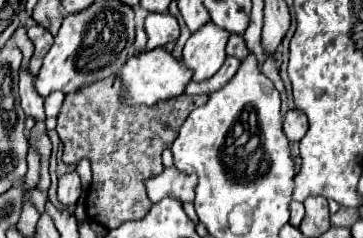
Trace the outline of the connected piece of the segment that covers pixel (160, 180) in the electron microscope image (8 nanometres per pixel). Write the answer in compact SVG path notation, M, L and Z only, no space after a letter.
M170 167L170 169L164 169L160 175L146 179L144 187L152 203L162 201L164 197L174 197L186 203L186 201L194 201L196 177L180 173L176 167Z

